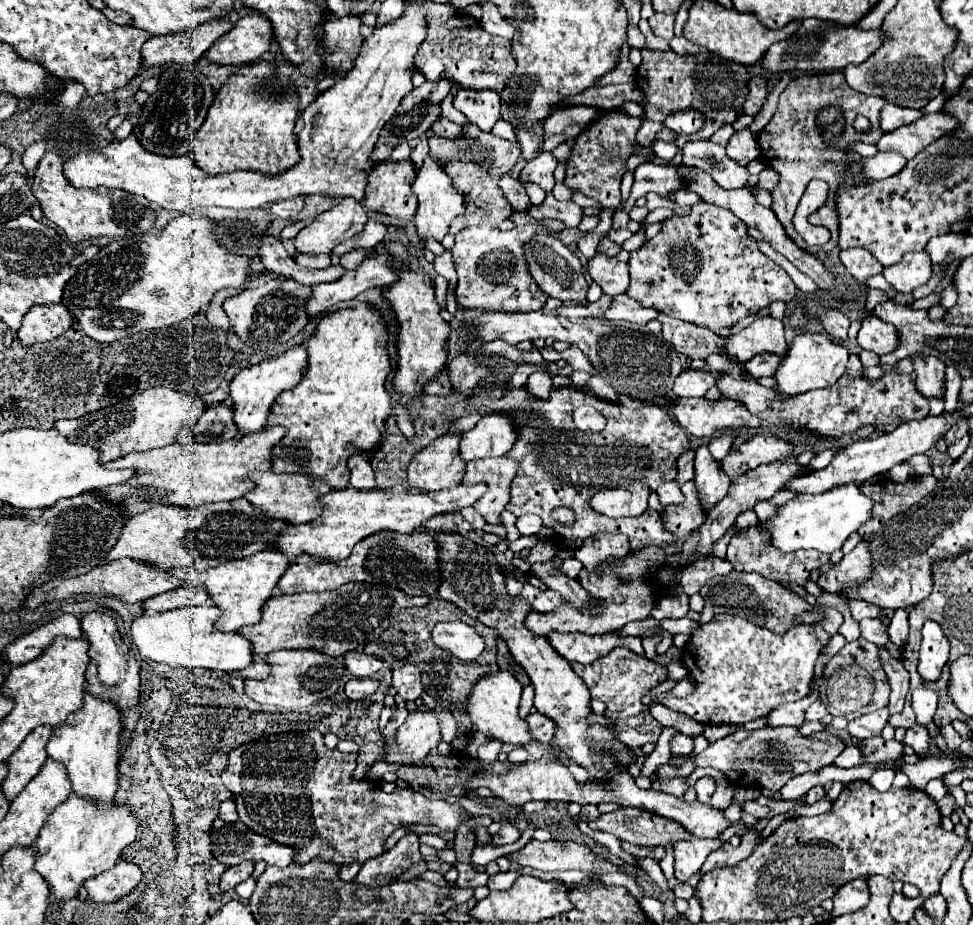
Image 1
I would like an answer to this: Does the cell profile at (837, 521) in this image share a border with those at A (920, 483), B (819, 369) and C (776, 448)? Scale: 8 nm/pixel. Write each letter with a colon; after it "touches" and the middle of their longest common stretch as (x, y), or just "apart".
A: touches (871, 506)
B: apart
C: apart

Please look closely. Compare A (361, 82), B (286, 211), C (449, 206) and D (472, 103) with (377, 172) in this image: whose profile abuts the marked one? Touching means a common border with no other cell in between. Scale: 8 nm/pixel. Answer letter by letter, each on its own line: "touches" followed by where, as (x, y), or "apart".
A: touches (366, 183)
B: apart
C: touches (414, 193)
D: apart

